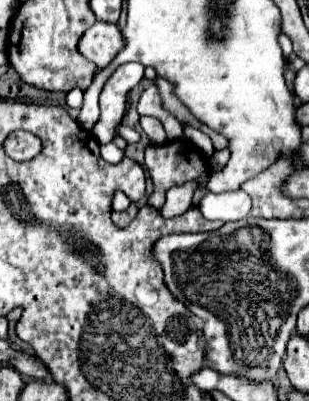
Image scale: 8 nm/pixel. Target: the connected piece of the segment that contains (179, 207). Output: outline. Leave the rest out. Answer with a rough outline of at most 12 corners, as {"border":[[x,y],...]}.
{"border":[[194,183],[172,187],[160,213],[178,217],[192,205]]}

